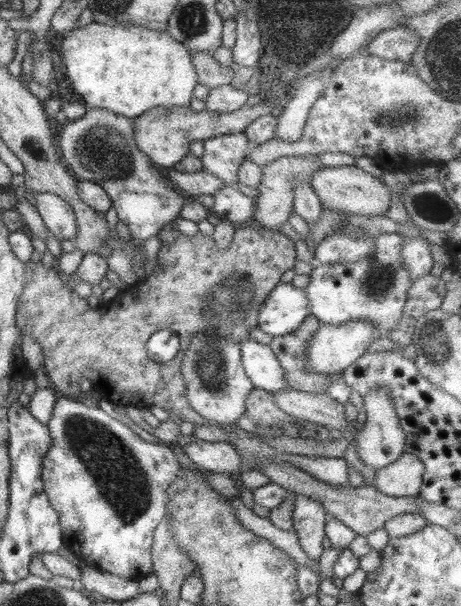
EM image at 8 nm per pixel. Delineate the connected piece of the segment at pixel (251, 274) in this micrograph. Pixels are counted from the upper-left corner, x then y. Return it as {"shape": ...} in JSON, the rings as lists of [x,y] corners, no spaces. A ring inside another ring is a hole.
{"shape":[[[173,222],[164,225],[159,232],[161,249],[158,251],[161,268],[147,275],[145,280],[133,285],[123,286],[113,297],[111,305],[101,304],[91,308],[87,300],[69,289],[66,277],[57,266],[47,267],[42,262],[27,262],[25,265],[25,283],[19,297],[16,327],[21,335],[29,334],[39,342],[44,355],[43,369],[53,387],[62,396],[78,397],[80,383],[84,378],[91,381],[92,387],[102,397],[116,406],[135,406],[149,409],[151,406],[165,409],[169,414],[179,416],[183,422],[195,426],[209,423],[197,414],[186,397],[187,386],[179,364],[183,361],[185,347],[189,345],[189,333],[213,333],[215,337],[229,337],[240,343],[249,339],[249,329],[255,329],[259,320],[259,307],[267,295],[281,281],[281,275],[292,269],[297,259],[296,243],[279,229],[255,228],[247,225],[237,226],[233,241],[227,248],[219,248],[212,235],[197,232],[187,236],[175,228]],[[169,329],[181,337],[180,352],[170,362],[159,363],[149,357],[146,350],[147,340],[153,333]]]}

